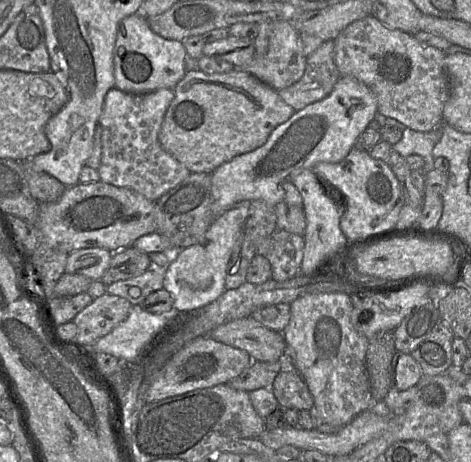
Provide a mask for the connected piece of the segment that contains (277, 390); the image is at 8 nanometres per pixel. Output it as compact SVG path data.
M281 370L272 383L272 392L281 408L311 410L313 397L302 377L295 370Z

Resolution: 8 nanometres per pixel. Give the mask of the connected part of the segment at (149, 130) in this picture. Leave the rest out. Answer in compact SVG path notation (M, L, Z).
M113 87L107 92L99 118L103 129L102 157L98 168L101 181L131 189L156 201L191 174L162 148L158 139L165 113L174 96L171 88L133 94Z

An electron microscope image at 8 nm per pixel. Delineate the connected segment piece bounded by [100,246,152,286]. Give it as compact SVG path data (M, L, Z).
M126 247L113 253L110 265L100 279L106 286L119 280L137 276L151 267L149 254Z

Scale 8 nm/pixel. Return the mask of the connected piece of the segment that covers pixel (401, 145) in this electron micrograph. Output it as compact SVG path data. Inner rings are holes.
M408 127L402 131L402 137L399 142L392 145L392 150L396 151L402 157L417 155L424 160L424 171L434 170L434 156L432 150L441 138L440 130L430 132L417 132Z

